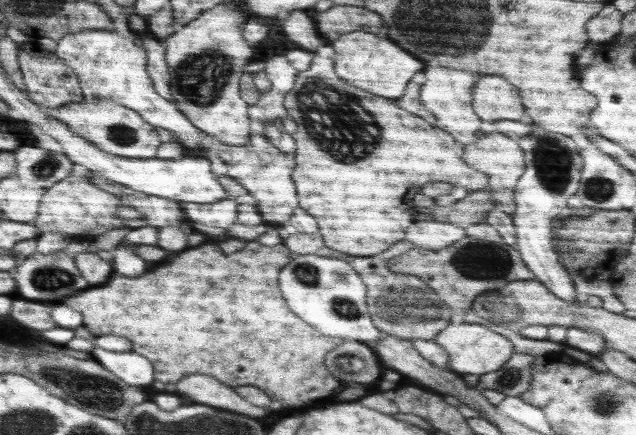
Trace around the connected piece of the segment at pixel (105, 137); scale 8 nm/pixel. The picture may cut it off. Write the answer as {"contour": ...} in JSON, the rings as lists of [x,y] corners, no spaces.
{"contour":[[[110,99],[83,100],[47,111],[52,118],[64,122],[76,134],[110,154],[128,158],[154,158],[162,143],[155,127],[146,122],[138,112]]]}

